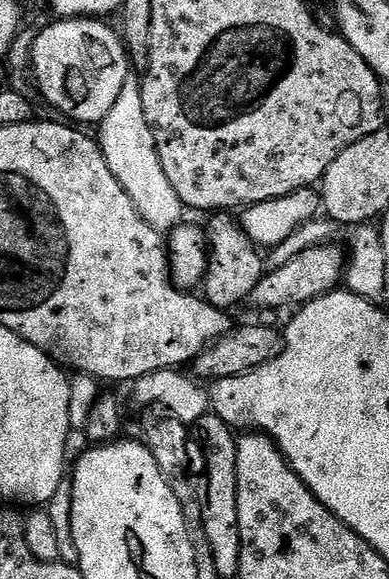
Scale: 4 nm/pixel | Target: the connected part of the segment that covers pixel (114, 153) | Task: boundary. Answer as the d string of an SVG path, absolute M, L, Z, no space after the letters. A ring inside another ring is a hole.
M128 76L122 87L122 95L118 95L114 107L110 107L110 115L106 115L106 119L98 126L98 140L110 171L114 171L114 179L118 179L118 183L122 183L126 195L130 195L134 207L142 215L142 219L146 219L146 223L150 223L150 227L161 231L171 231L185 220L186 206L178 199L178 191L174 191L174 187L170 187L170 179L166 179L166 171L162 171L162 159L158 159L152 128L150 123L146 123L146 111L142 111L140 83L139 76Z

